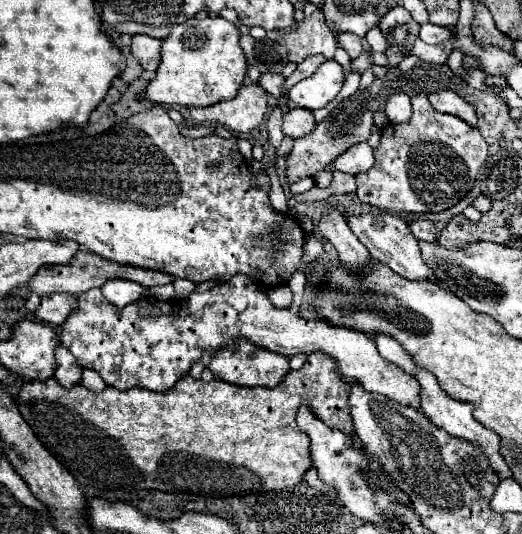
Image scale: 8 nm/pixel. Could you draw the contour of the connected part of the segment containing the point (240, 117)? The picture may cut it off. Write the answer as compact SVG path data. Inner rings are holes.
M246 84L234 100L224 100L206 108L190 108L194 124L222 124L234 132L254 130L268 108L268 94L258 84Z

